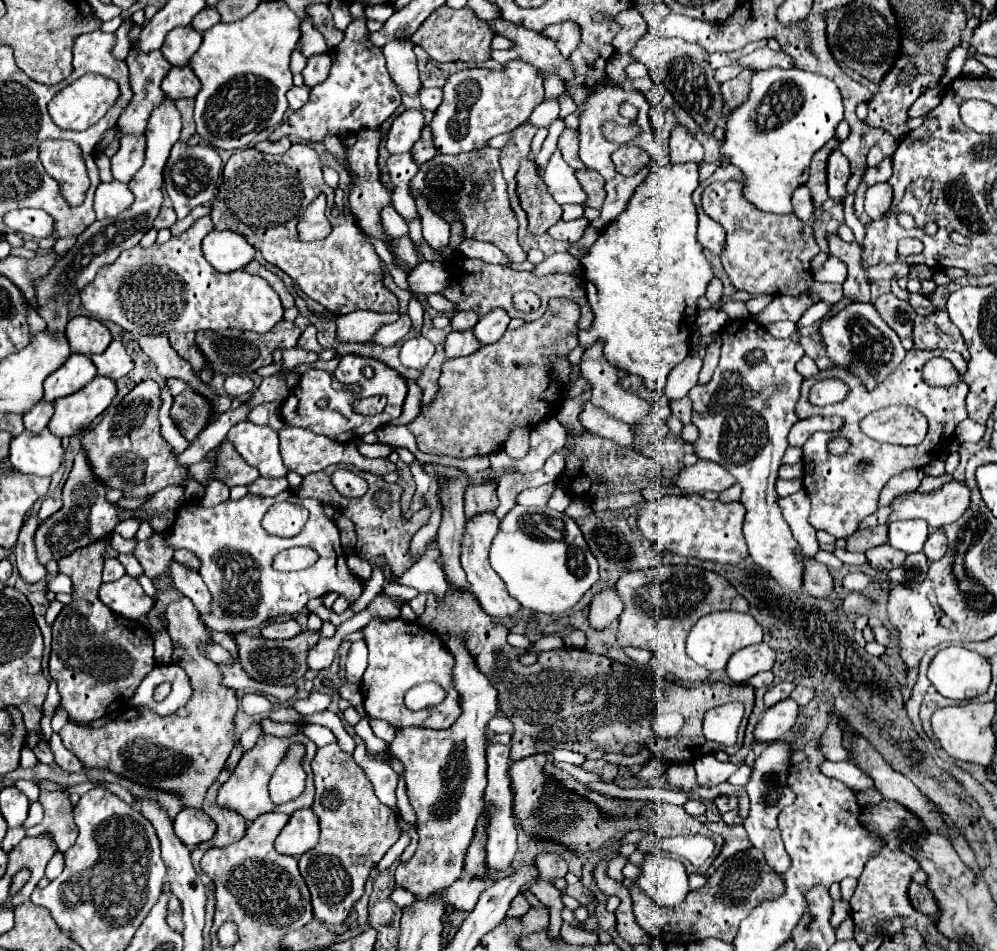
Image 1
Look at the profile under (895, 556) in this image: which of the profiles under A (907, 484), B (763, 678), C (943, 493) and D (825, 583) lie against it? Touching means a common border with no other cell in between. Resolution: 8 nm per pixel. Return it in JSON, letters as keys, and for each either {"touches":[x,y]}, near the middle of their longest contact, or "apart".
{"A":"apart","B":"apart","C":"apart","D":"apart"}

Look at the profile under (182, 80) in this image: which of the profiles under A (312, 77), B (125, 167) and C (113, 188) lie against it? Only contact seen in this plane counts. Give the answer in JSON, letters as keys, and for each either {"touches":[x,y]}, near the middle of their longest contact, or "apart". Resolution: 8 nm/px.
{"A":"apart","B":{"touches":[161,82]},"C":"apart"}

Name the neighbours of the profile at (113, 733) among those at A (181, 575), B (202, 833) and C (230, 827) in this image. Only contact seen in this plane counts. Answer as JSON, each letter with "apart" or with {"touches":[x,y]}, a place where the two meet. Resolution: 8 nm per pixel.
{"A":{"touches":[192,602]},"B":{"touches":[193,807]},"C":{"touches":[207,790]}}

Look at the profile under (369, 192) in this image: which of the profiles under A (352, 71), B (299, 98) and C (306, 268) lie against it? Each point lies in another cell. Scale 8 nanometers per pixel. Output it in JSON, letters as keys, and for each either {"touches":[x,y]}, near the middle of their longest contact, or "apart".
{"A":{"touches":[367,129]},"B":"apart","C":{"touches":[358,226]}}

